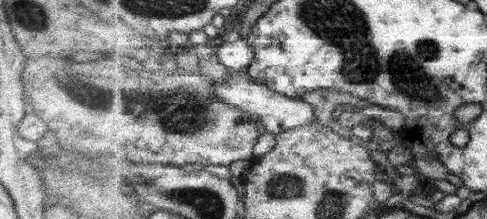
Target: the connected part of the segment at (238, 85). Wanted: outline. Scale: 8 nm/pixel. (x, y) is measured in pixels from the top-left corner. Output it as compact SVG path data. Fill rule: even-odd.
M235 76L223 81L223 83L215 81L215 92L219 94L219 98L223 102L229 102L229 104L237 106L237 108L245 110L245 113L258 115L265 132L274 135L289 131L289 129L303 127L303 125L309 125L309 123L316 121L315 106L309 102L302 98L287 97L285 94L269 88L269 86L259 85L248 78Z

